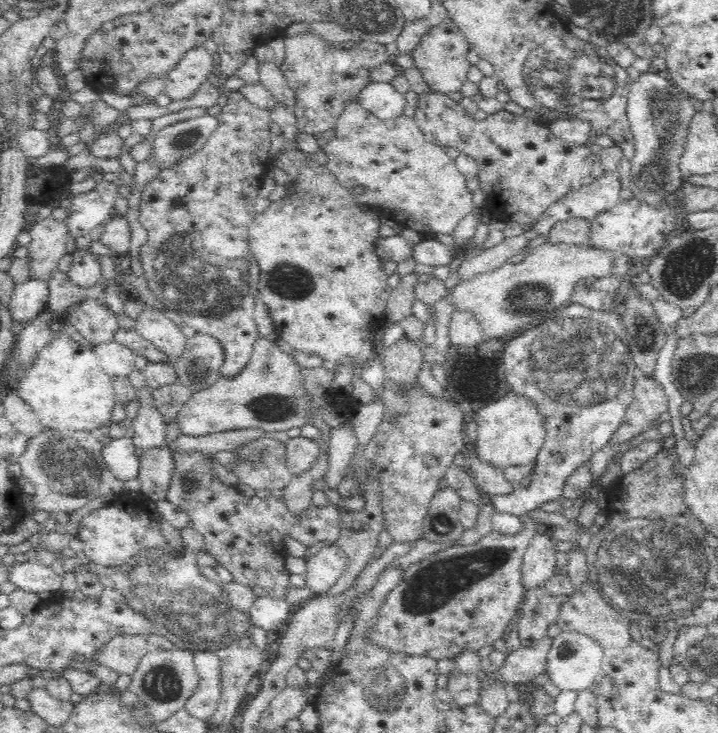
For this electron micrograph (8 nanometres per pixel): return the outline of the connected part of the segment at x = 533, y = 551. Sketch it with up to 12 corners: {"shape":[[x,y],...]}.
{"shape":[[534,535],[522,553],[523,590],[556,572],[555,544]]}

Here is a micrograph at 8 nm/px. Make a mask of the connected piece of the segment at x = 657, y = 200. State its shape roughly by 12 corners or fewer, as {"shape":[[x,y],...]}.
{"shape":[[645,72],[627,94],[621,181],[660,212],[678,202],[692,96]]}

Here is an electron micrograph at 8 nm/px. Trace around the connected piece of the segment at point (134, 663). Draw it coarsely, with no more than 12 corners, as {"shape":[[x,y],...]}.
{"shape":[[122,635],[98,654],[98,664],[132,675],[142,657],[176,649],[166,635]]}

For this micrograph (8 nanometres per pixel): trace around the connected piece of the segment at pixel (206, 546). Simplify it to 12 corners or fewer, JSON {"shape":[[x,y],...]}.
{"shape":[[171,449],[166,498],[256,597],[288,598],[284,536],[336,543],[336,503],[224,483],[214,453]]}

